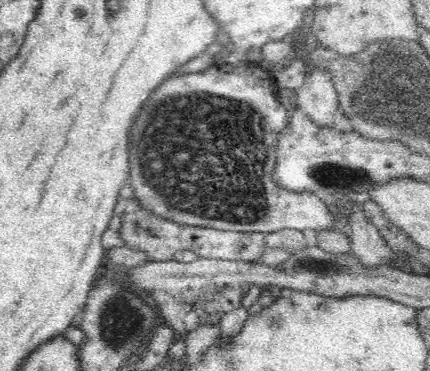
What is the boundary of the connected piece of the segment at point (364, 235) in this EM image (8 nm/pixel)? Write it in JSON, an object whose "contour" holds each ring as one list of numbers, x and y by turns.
{"contour":[[354,202,347,231,351,240,351,253,360,260,364,268,389,265,392,248,382,238,380,230,364,214,363,205]]}

